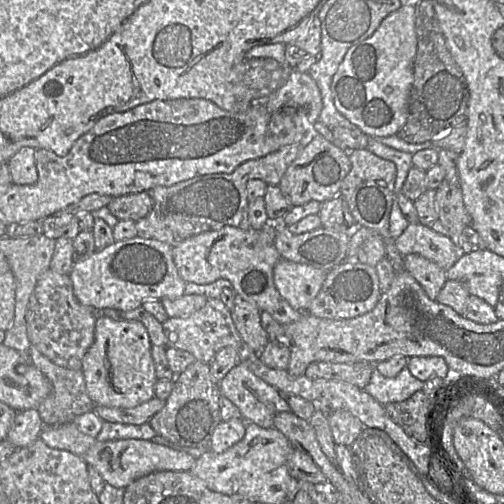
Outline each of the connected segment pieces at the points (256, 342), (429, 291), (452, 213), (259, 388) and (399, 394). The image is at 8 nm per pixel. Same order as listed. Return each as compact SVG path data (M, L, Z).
M240 296L235 298L231 310L235 327L243 341L257 354L270 342L267 332L261 325L260 308Z
M415 253L404 255L403 263L404 270L417 280L430 299L435 300L448 280L446 270L431 260Z
M438 149L437 164L444 168L446 175L436 189L438 222L442 233L448 235L459 246L459 235L466 225L470 225L470 215L465 207L462 189L457 173L458 153Z
M244 363L233 367L218 386L221 396L239 408L246 422L273 428L276 414L290 412L286 396L256 376Z
M407 367L403 368L394 378L380 374L375 368L364 391L381 405L387 405L408 399L423 386L424 382L415 378Z

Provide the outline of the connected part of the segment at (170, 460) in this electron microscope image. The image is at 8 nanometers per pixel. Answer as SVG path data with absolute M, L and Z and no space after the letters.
M143 439L96 441L82 457L88 466L101 475L106 484L123 489L133 481L153 472L190 471L196 461L188 453Z

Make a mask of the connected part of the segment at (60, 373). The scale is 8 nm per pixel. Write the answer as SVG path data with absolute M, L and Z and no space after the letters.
M32 344L29 349L29 360L49 380L52 391L37 407L44 426L59 426L72 422L77 416L93 411L95 404L89 397L85 379L81 370L57 366L44 357Z

